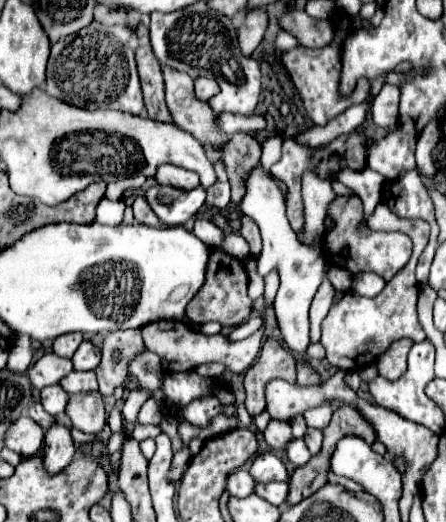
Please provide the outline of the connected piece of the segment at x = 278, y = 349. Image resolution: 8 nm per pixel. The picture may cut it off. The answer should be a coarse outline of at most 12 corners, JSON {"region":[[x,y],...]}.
{"region":[[268,339],[244,375],[246,409],[266,409],[272,379],[296,381],[292,353]]}

